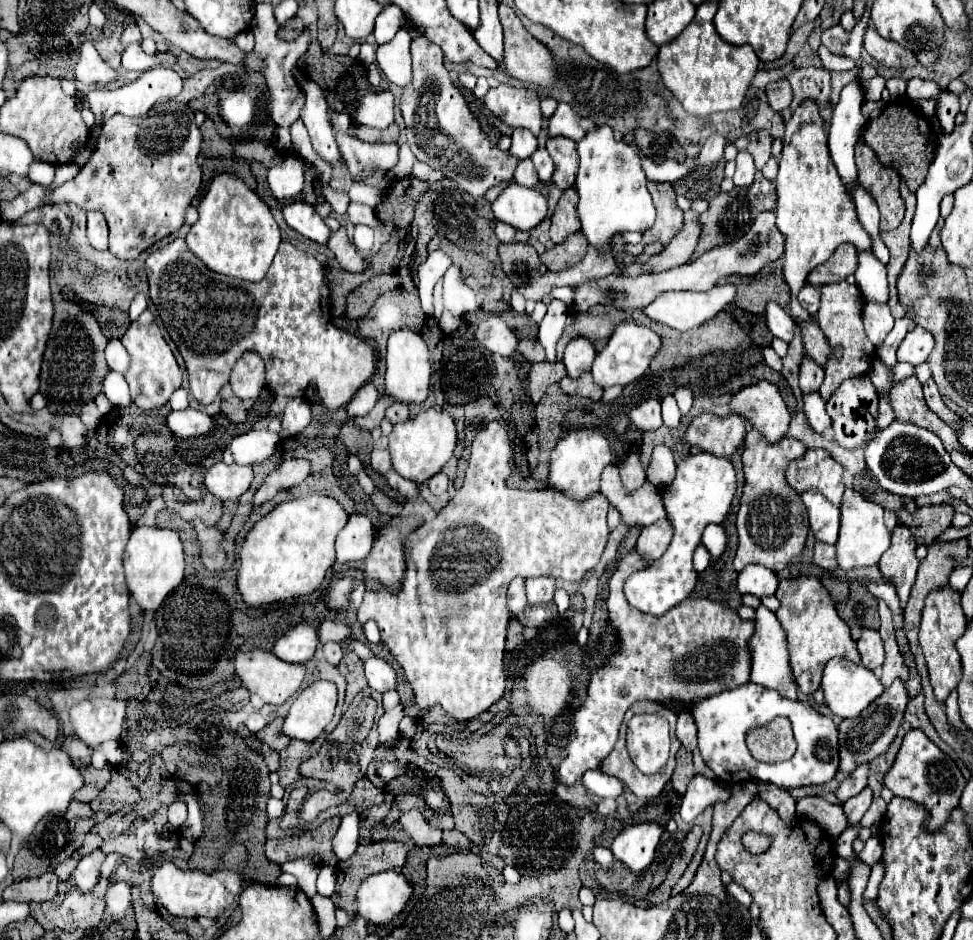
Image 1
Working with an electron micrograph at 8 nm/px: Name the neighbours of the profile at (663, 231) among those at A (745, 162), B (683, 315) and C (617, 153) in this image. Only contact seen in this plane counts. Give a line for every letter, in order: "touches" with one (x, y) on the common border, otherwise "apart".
A: apart
B: apart
C: touches (653, 207)

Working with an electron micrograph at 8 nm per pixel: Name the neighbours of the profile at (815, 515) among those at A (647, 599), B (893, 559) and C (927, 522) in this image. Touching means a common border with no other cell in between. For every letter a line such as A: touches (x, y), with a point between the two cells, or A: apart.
A: apart
B: apart
C: apart

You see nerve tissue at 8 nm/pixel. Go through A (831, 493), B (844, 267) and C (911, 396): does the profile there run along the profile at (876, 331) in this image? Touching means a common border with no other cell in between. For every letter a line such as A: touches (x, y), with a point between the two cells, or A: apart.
A: apart
B: apart
C: apart

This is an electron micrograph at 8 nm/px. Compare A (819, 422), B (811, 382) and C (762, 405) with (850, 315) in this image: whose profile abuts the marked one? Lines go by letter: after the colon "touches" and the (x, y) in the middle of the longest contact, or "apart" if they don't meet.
A: touches (821, 397)
B: touches (823, 379)
C: apart

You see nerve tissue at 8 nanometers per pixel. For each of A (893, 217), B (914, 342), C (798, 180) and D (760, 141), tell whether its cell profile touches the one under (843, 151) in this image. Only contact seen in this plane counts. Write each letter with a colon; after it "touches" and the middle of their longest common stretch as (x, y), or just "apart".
A: touches (854, 159)
B: apart
C: touches (834, 163)
D: apart

